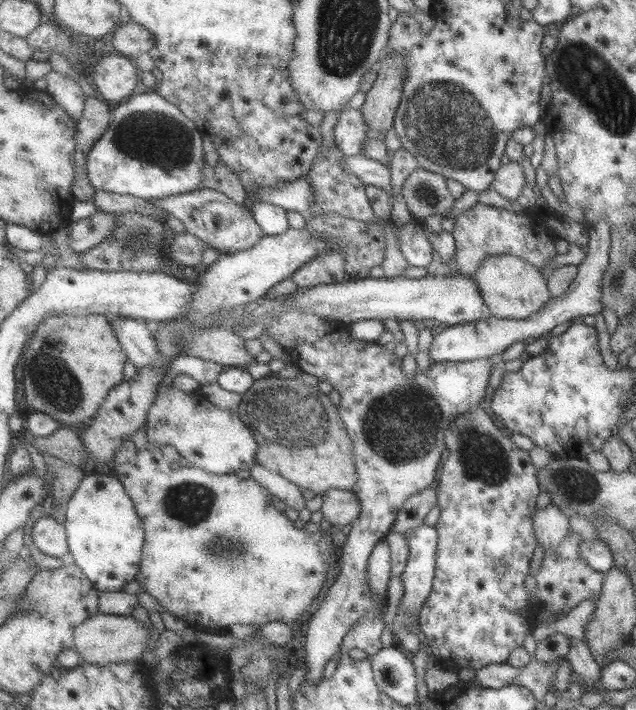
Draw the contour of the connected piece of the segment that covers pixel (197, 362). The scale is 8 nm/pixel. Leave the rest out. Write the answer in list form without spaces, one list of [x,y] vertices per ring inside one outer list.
[[[179,355],[175,362],[171,362],[169,374],[167,374],[167,378],[163,380],[163,384],[159,387],[172,385],[178,374],[188,374],[202,385],[208,385],[217,382],[224,369],[224,365],[214,360],[207,360],[193,355]]]

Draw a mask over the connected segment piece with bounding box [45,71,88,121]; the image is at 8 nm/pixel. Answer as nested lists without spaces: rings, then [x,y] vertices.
[[[51,71],[46,77],[46,90],[49,91],[67,112],[71,113],[77,121],[83,118],[88,97],[83,94],[83,88],[71,76],[61,72]]]

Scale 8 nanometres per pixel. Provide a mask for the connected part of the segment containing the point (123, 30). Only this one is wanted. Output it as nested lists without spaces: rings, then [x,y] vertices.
[[[133,20],[114,31],[112,42],[116,53],[133,60],[145,52],[150,53],[157,44],[154,34]]]

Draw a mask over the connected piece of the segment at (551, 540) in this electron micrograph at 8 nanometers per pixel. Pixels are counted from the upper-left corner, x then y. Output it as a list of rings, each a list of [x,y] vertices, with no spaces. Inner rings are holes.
[[[554,504],[535,510],[532,523],[538,546],[543,550],[555,549],[568,532],[567,519]]]

